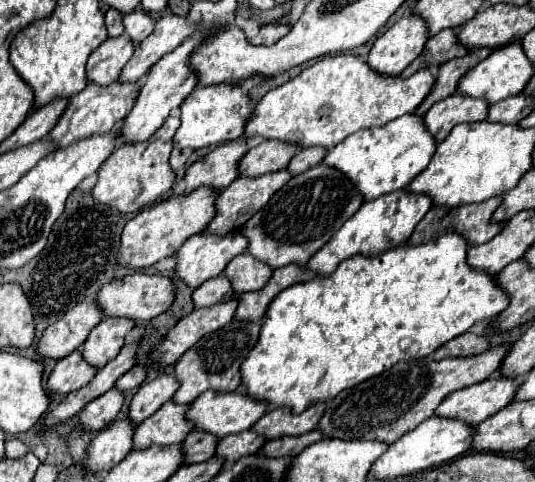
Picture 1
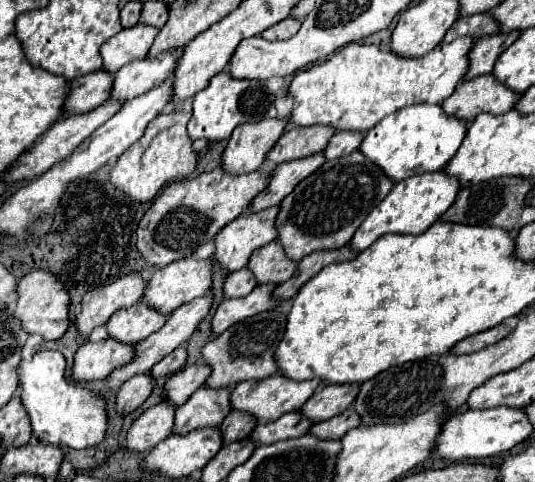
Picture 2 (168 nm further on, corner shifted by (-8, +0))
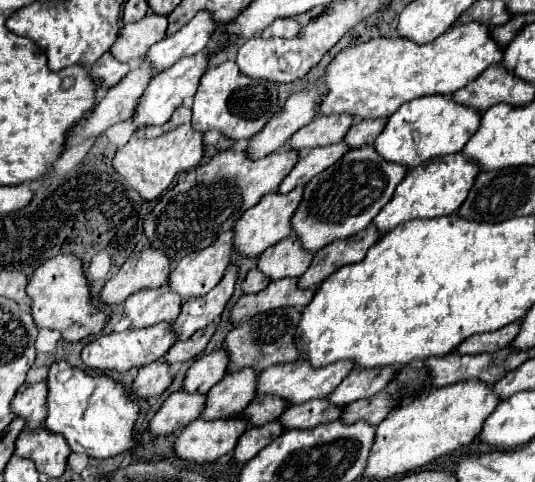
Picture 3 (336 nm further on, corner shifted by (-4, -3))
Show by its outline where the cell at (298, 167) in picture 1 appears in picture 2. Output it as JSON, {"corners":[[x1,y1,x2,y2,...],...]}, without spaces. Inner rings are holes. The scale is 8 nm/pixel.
{"corners":[[338,131,338,133,334,133,328,147,324,149,324,155,326,155,326,159,336,159,336,157,348,155,360,147,362,139,364,139,364,135,356,135,356,131,344,131,344,133]]}

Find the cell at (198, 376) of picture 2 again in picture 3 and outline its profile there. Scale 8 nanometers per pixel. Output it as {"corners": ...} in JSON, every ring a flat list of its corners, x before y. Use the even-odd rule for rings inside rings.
{"corners":[[216,350,216,352,210,352,210,354,198,358,188,368,182,390,184,392,188,390,188,394,194,394,194,392,206,394,224,376,226,364,228,364,228,356,222,350]]}

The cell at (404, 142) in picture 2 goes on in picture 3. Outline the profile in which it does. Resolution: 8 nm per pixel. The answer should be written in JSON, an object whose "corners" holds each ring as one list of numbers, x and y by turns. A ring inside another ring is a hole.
{"corners":[[424,96,412,102,406,102,392,114,384,130,374,140,374,150,392,164,402,164,408,170,416,168,432,158,442,158,456,154,464,148,468,138,476,132,480,114,472,108,456,104,446,96],[416,134,416,136,414,136]]}

